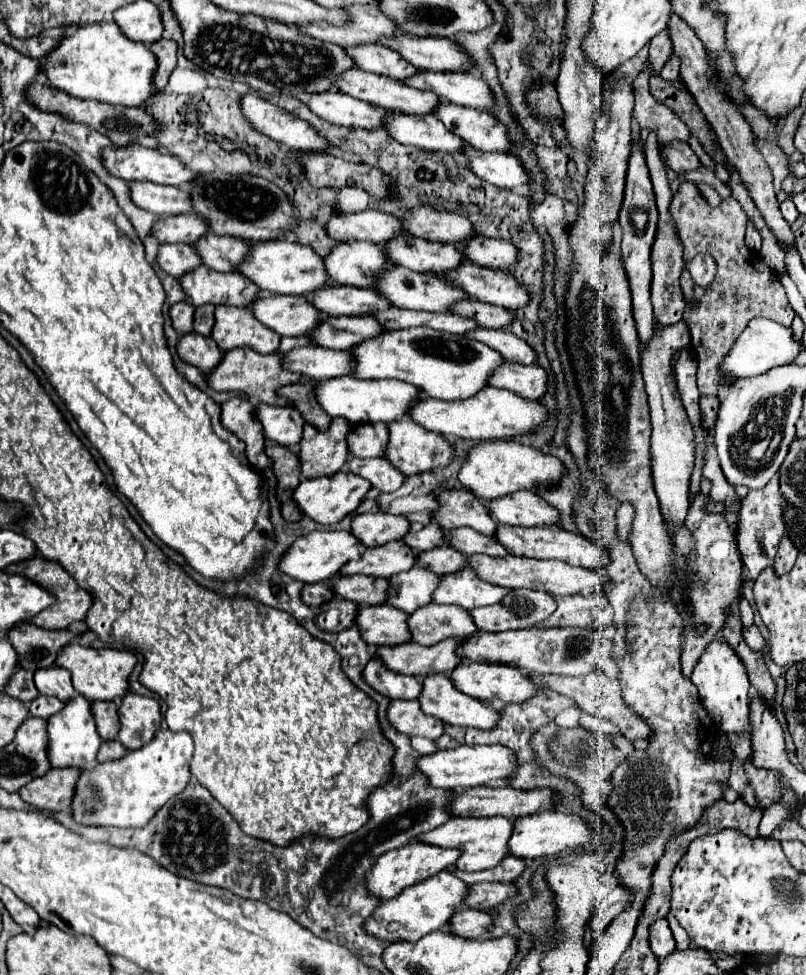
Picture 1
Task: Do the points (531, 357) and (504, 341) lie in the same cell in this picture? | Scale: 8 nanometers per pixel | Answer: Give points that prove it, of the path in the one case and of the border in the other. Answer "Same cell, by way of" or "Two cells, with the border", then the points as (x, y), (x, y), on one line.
Same cell, by way of (519, 349)

